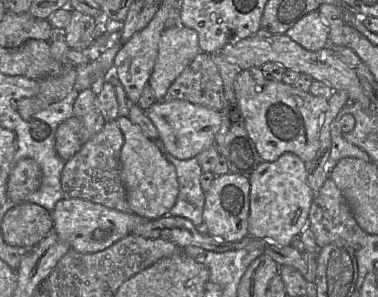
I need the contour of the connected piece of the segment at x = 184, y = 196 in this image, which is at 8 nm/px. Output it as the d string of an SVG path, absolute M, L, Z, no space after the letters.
M158 139L155 144L162 151L163 157L175 167L178 180L178 197L170 209L169 216L182 217L198 228L203 224L205 193L201 188L200 177L203 173L196 158L178 160L171 156Z

